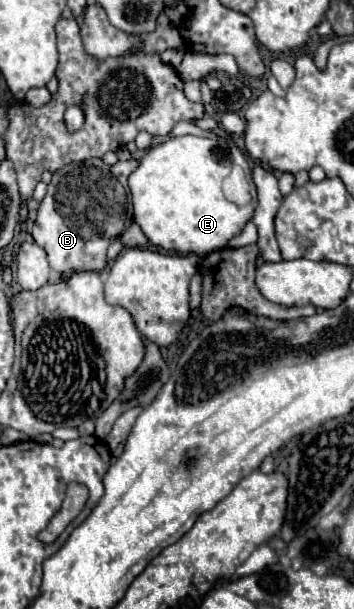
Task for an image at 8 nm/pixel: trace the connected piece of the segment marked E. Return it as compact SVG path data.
M178 136L156 148L146 150L140 166L130 174L128 186L132 190L134 202L134 222L140 224L142 232L150 242L159 238L181 238L190 242L204 256L212 250L226 248L228 242L242 232L246 222L252 220L256 202L248 206L238 206L224 198L222 180L230 174L234 160L230 156L230 144L224 138L204 138L204 136Z

